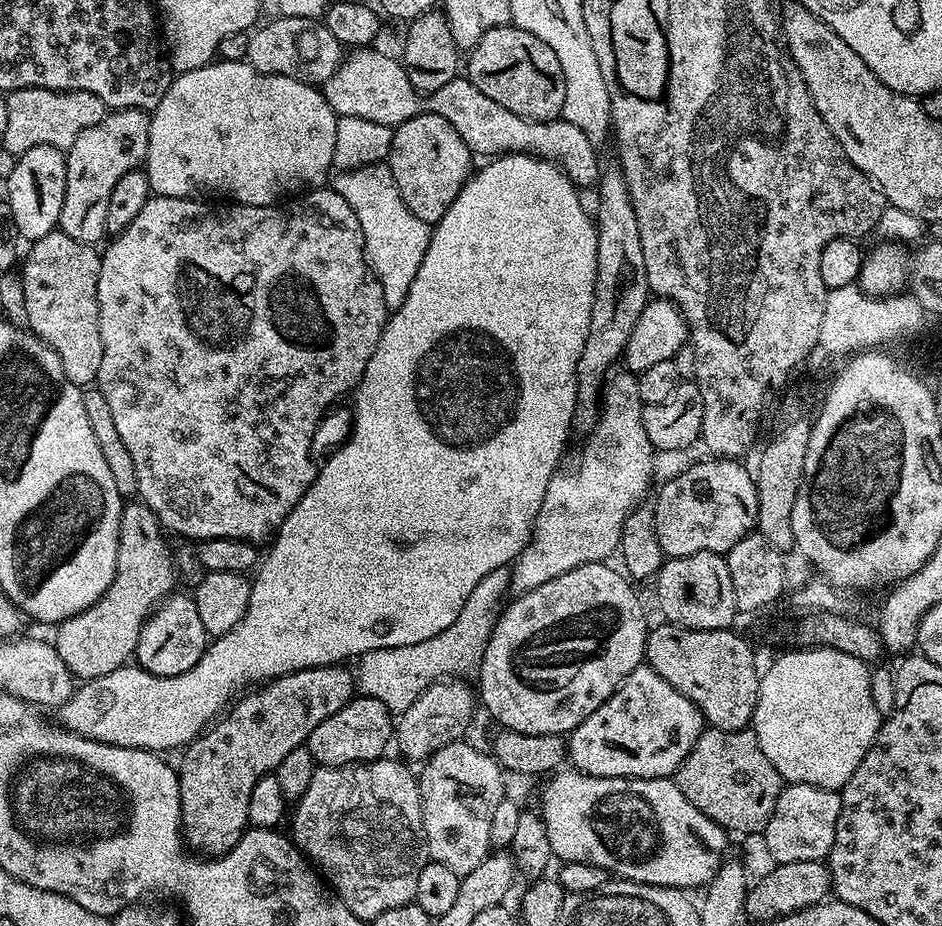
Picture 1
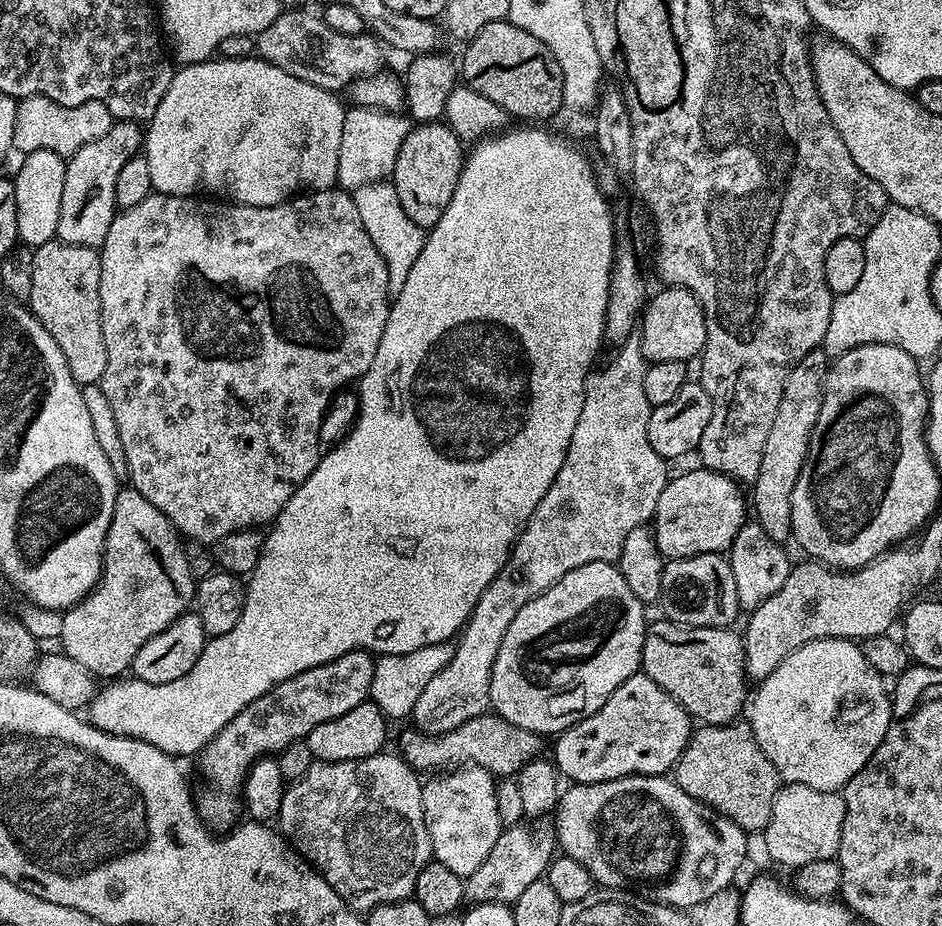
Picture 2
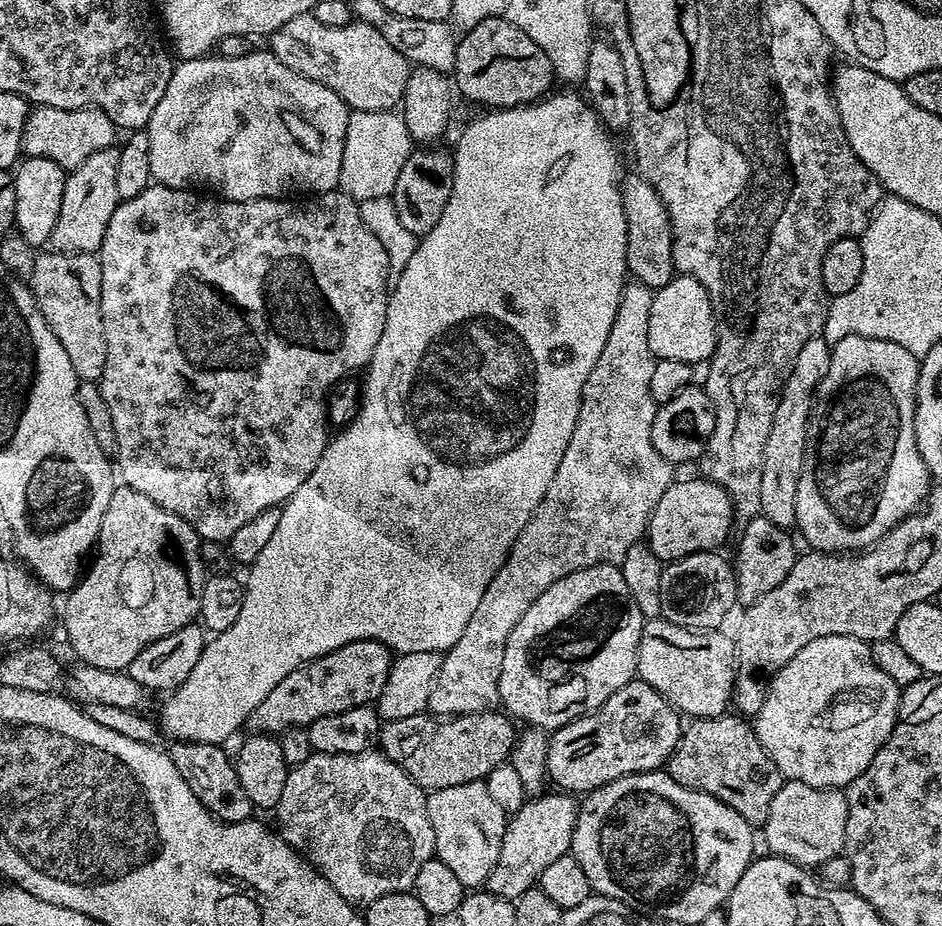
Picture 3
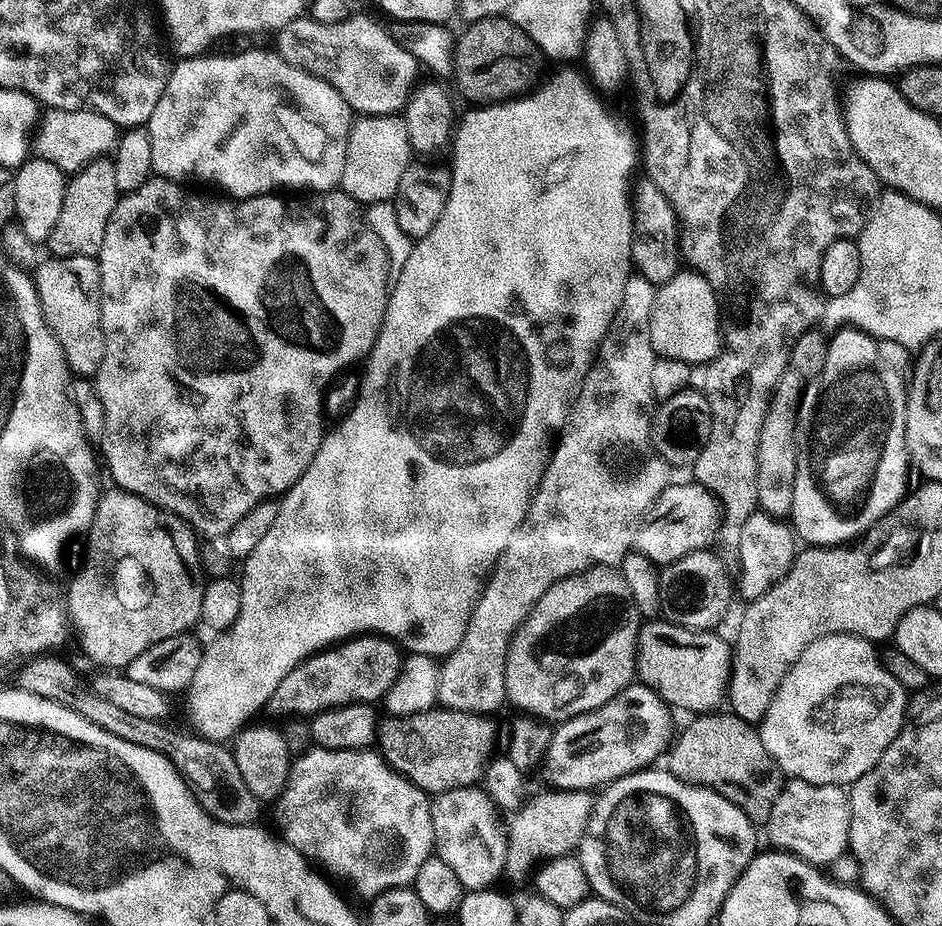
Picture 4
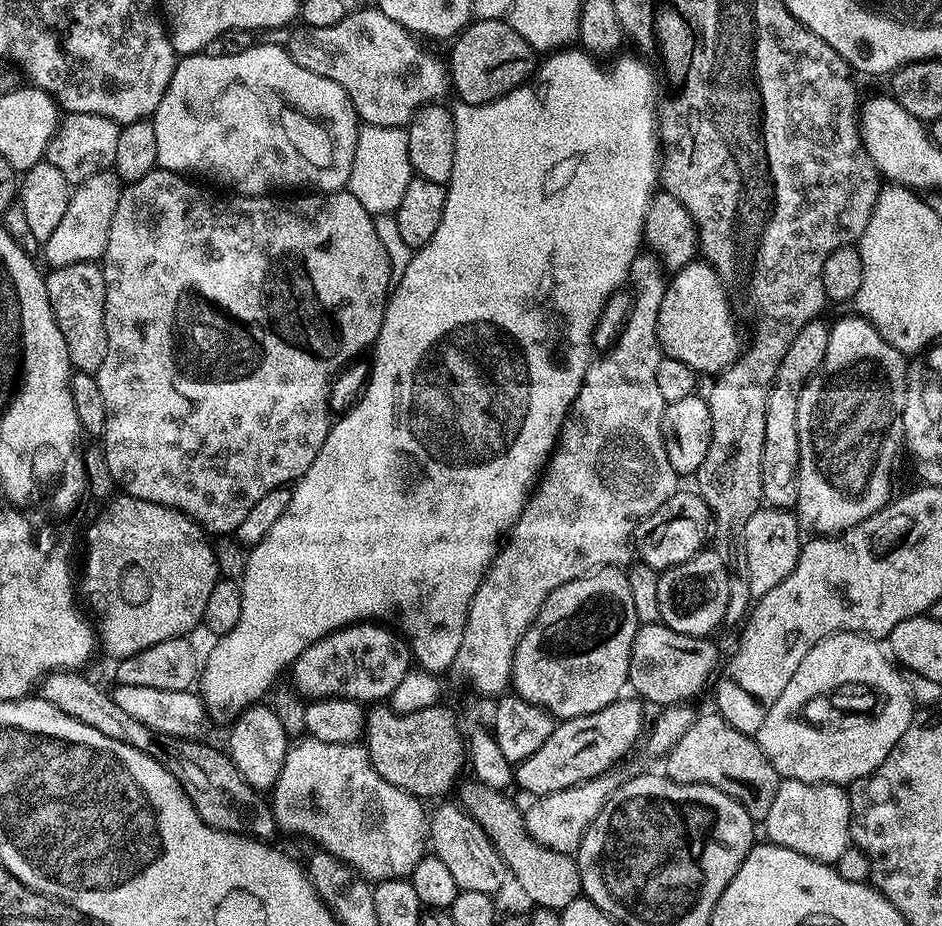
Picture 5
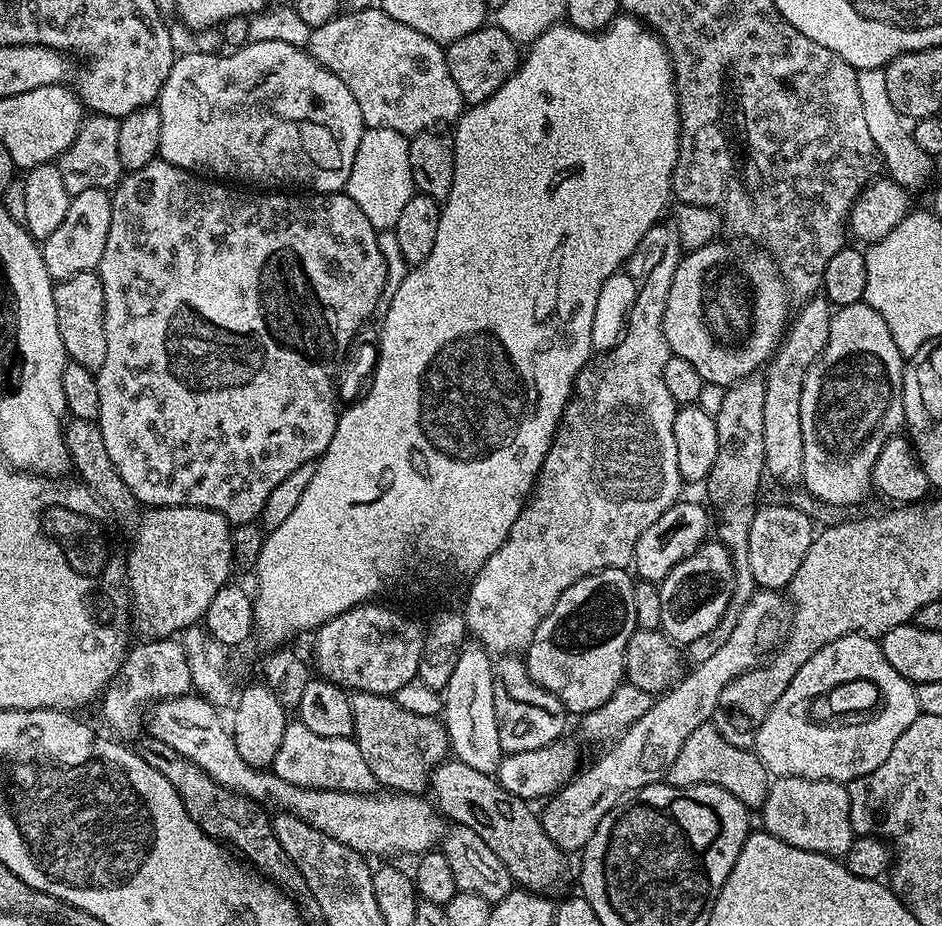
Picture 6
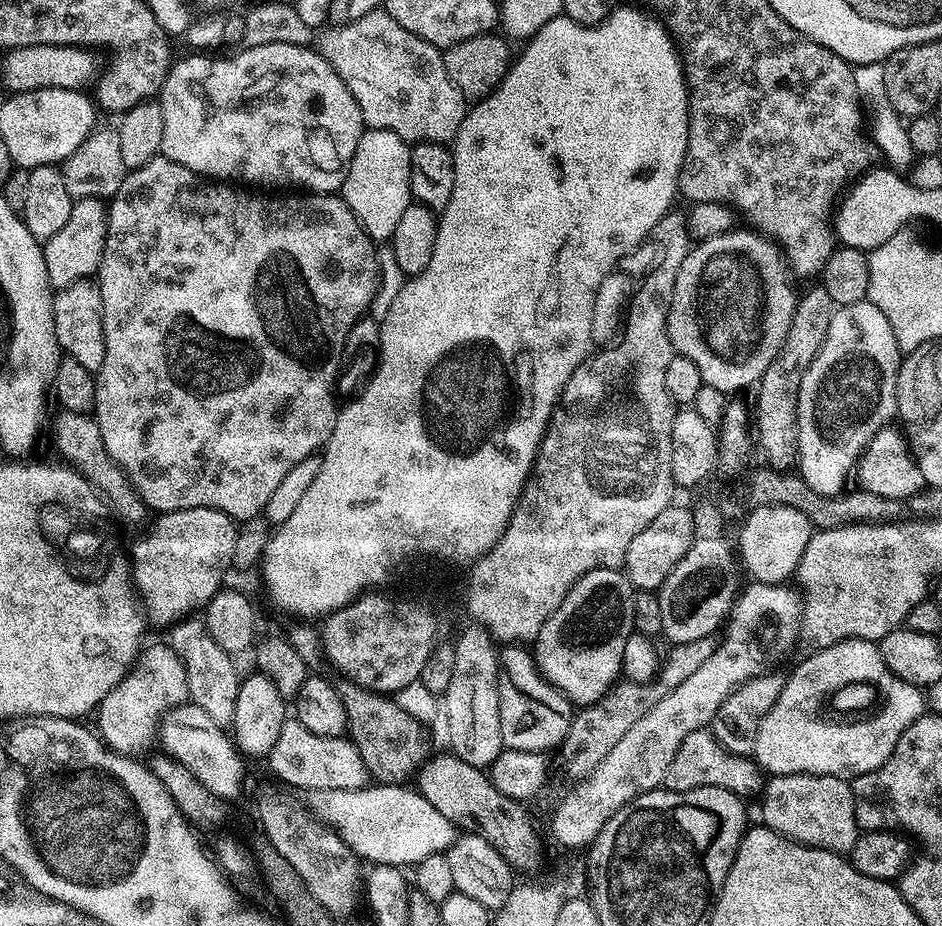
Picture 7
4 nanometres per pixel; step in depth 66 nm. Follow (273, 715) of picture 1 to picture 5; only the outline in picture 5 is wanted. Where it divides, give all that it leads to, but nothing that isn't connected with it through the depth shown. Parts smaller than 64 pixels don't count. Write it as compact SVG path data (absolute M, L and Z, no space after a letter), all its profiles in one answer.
M357 622L339 628L318 642L306 646L290 666L296 675L295 687L308 700L325 700L328 696L345 696L361 702L384 702L391 697L413 667L414 657L407 640L399 631L391 632L380 622Z

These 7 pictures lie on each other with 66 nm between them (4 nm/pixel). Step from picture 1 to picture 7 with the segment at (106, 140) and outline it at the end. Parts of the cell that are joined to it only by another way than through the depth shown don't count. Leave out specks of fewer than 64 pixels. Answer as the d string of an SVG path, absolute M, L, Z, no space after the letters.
M92 196L77 199L70 210L70 218L66 218L66 226L54 234L54 238L43 241L44 261L46 262L46 274L48 282L53 289L59 290L70 286L79 280L87 280L95 277L100 270L102 254L106 246L106 234L108 233L108 210L105 201Z

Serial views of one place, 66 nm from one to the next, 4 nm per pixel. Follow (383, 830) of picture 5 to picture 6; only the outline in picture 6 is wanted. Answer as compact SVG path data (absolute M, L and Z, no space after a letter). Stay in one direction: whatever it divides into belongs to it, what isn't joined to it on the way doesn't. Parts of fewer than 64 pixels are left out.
M290 722L282 734L282 746L270 765L271 771L300 788L323 788L338 792L372 794L377 791L377 780L362 758L362 753L352 738L322 738L304 724Z

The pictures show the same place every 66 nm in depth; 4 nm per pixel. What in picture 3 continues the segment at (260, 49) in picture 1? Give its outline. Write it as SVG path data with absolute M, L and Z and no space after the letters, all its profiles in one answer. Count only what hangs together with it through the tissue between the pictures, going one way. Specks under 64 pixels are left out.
M311 14L291 18L270 35L270 51L282 62L282 66L290 66L294 74L302 74L338 94L349 109L358 111L392 110L404 99L404 87L410 75L410 63L398 50L394 50L386 39L382 38L374 26L353 22L346 26L322 26L318 18Z

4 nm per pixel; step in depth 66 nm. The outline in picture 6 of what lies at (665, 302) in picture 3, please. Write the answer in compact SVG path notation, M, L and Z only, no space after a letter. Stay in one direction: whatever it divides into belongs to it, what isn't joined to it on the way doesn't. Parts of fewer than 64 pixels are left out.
M711 242L700 249L689 251L674 270L674 282L670 282L670 298L666 298L666 314L662 318L662 330L668 343L668 351L678 358L686 358L698 374L702 374L705 384L731 386L743 376L755 373L752 364L740 364L740 360L728 360L712 340L708 340L708 332L704 332L704 324L700 324L700 276L704 276L704 268L712 264L712 260L720 260L724 256L726 243Z

